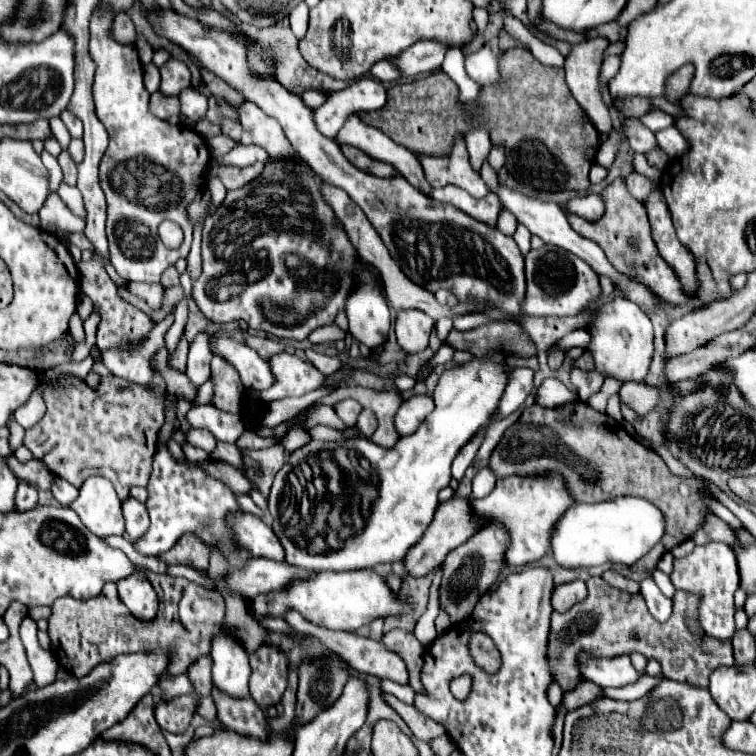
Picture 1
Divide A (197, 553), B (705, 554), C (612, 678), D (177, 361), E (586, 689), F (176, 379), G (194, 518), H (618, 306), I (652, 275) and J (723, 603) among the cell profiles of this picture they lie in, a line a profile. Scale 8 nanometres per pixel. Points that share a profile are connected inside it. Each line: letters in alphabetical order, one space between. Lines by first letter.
A
B J
C
D
E
F
G
H
I

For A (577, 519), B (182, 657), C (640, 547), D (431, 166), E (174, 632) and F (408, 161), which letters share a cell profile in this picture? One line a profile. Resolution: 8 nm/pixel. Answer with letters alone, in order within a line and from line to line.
A C
B E
D
F

